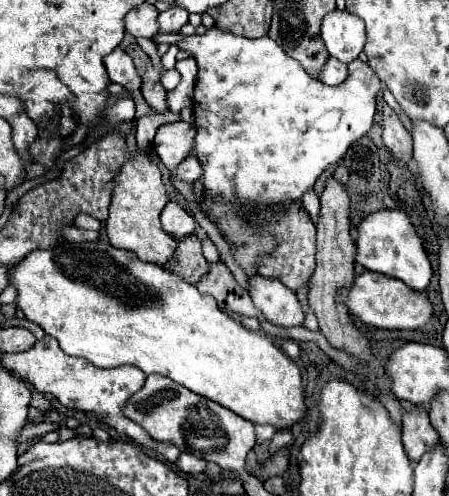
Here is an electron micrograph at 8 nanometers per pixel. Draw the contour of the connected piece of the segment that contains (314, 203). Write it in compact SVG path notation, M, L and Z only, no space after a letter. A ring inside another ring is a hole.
M313 189L304 194L302 205L304 206L306 212L308 212L310 218L312 218L313 222L317 224L319 220L320 203L319 198Z

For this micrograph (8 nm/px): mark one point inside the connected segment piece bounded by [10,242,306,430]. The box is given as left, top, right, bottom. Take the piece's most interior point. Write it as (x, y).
(103, 304)

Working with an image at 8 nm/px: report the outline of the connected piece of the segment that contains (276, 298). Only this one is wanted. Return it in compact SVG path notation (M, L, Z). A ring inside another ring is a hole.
M252 276L250 278L250 298L258 310L276 326L302 326L304 310L296 294L288 290L276 278Z

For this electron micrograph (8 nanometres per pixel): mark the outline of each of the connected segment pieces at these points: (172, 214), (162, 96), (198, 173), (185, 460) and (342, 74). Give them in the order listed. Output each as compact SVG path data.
M168 202L162 210L162 228L168 230L168 234L174 240L182 240L196 230L196 220L190 210L180 206L178 202Z
M142 80L140 90L142 90L144 100L146 100L146 102L156 110L156 112L160 112L160 114L168 112L168 108L166 108L166 90L162 88L162 84L160 84L160 82Z
M192 154L192 156L188 156L180 166L178 166L178 170L176 170L176 176L180 178L180 180L184 180L184 182L188 182L188 184L192 184L194 180L198 180L198 178L202 178L202 166L200 166L200 162L198 162L198 158Z
M182 454L176 462L176 466L182 470L182 472L188 472L188 474L204 473L206 470L206 461L202 458L194 458L190 454Z
M328 58L328 62L320 72L320 80L328 86L336 86L336 84L342 84L344 78L346 78L346 64L342 64L336 58Z

